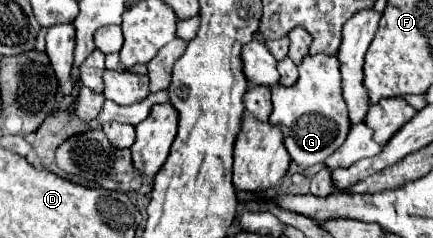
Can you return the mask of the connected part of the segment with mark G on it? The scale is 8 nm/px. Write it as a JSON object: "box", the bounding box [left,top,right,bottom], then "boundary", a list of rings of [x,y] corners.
{"box":[269,53,351,167],"boundary":[[[325,53],[307,55],[299,65],[297,85],[295,87],[275,85],[271,91],[273,91],[273,113],[269,121],[283,131],[285,149],[299,167],[311,167],[323,163],[335,149],[339,149],[339,145],[343,145],[351,123],[347,117],[347,105],[343,105],[341,71],[337,57]]]}

